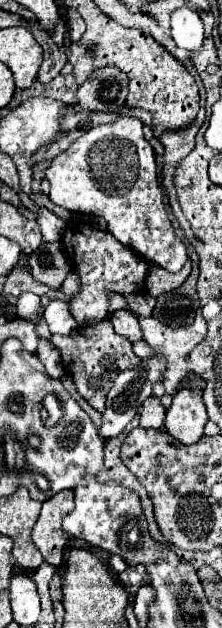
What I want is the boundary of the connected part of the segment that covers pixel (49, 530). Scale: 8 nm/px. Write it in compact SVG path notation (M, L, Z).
M59 491L43 503L41 515L33 527L33 543L37 545L43 561L59 567L63 561L63 549L69 535L63 531L63 517L73 511L73 491Z

